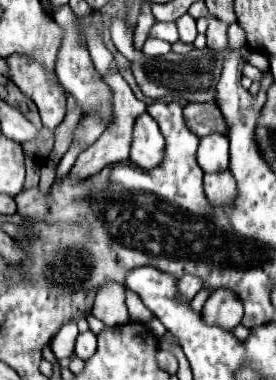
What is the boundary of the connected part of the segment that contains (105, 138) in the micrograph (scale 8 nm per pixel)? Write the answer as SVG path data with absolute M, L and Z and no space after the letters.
M114 70L114 72L108 72L106 76L102 76L102 80L104 80L104 84L112 90L112 122L110 122L110 128L106 128L106 132L104 132L88 150L84 150L84 152L78 156L78 160L76 160L76 164L74 164L72 172L70 172L70 174L72 174L74 178L78 178L78 180L100 172L104 166L110 166L110 164L114 164L114 162L128 160L134 120L146 110L146 104L140 102L140 100L132 94L130 86L126 84L126 80L124 80L116 70Z

